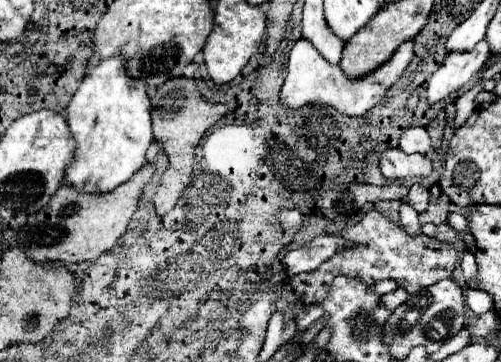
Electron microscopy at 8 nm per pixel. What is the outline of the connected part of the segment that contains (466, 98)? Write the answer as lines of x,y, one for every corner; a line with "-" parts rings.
479,79
474,87
456,100
455,131
457,131
475,111
476,106
474,105
474,99
481,91
484,81
484,79

